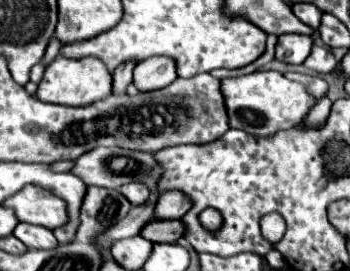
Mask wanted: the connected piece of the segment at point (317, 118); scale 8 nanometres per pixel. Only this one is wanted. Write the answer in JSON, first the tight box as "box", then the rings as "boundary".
{"box":[298,96,332,126],"boundary":[[[328,96],[320,98],[320,100],[316,102],[316,106],[310,110],[310,114],[306,116],[306,120],[304,120],[302,124],[298,124],[298,126],[312,126],[312,124],[318,126],[318,124],[322,124],[322,122],[328,118],[330,106],[332,106],[332,100],[330,100]]]}

